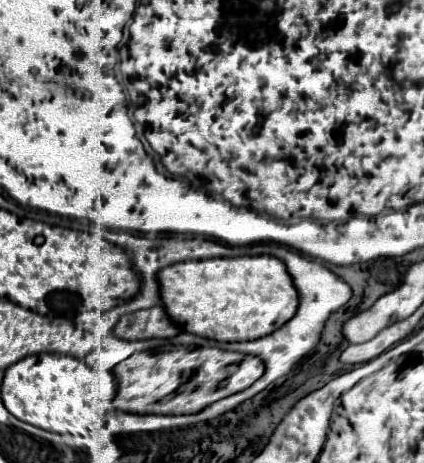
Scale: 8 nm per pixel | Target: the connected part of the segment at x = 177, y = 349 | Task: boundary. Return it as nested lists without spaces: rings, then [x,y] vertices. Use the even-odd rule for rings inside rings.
[[[166,344],[156,350],[138,352],[114,368],[118,392],[112,408],[134,414],[196,414],[204,406],[248,388],[264,371],[264,363],[257,356],[216,347]]]

